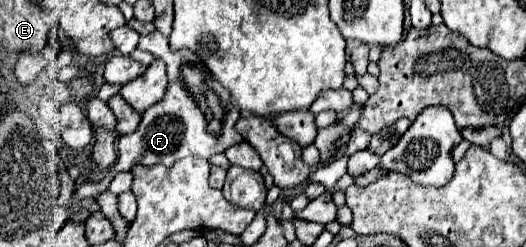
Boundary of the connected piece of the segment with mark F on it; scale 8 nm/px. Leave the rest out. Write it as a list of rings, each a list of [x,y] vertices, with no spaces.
[[[157,30],[141,36],[137,48],[151,52],[155,58],[161,58],[167,64],[169,86],[165,98],[143,112],[139,128],[119,138],[119,164],[115,162],[111,166],[111,172],[117,174],[123,170],[131,170],[133,164],[165,164],[167,168],[171,168],[177,160],[187,158],[189,154],[209,160],[211,156],[223,154],[227,148],[243,142],[241,134],[235,132],[235,122],[241,116],[239,108],[231,106],[231,96],[213,78],[213,74],[195,52],[187,48],[173,52],[167,38]]]

